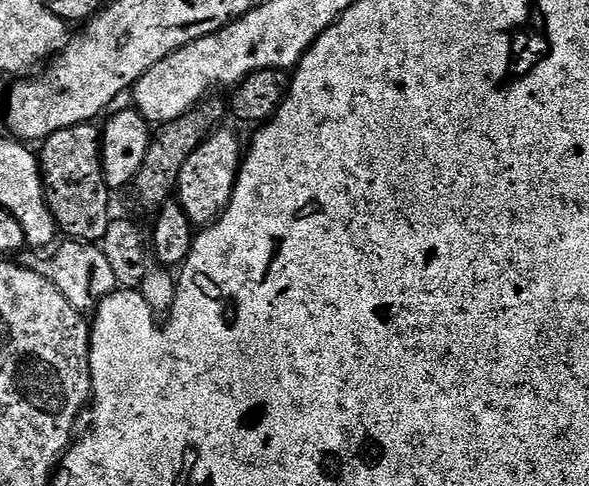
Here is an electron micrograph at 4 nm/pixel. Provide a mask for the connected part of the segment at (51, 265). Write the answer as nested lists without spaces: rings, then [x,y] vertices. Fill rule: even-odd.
[[[65,238],[57,242],[50,253],[44,249],[25,250],[22,263],[34,273],[49,279],[58,293],[62,293],[62,297],[66,297],[66,301],[70,301],[70,305],[74,305],[74,309],[81,313],[95,312],[100,306],[100,300],[111,295],[118,287],[110,262],[96,243],[82,243],[78,239]]]

